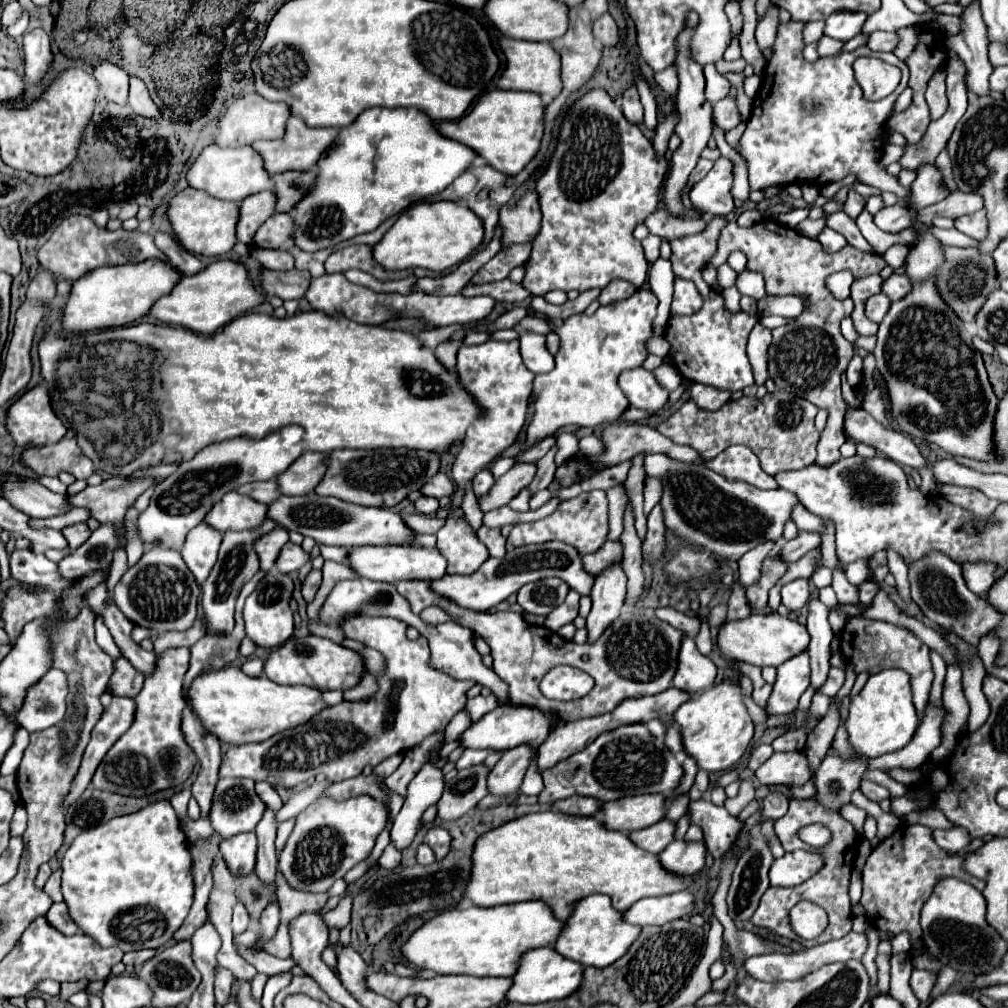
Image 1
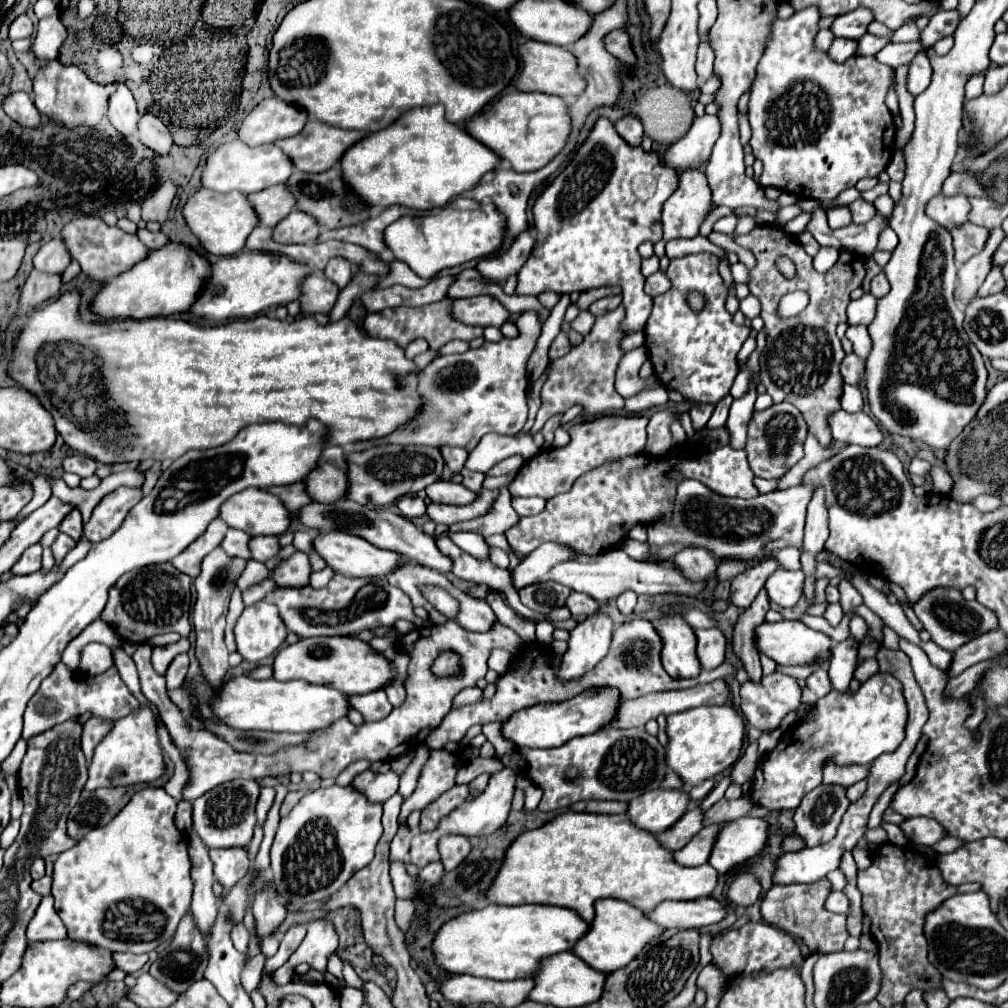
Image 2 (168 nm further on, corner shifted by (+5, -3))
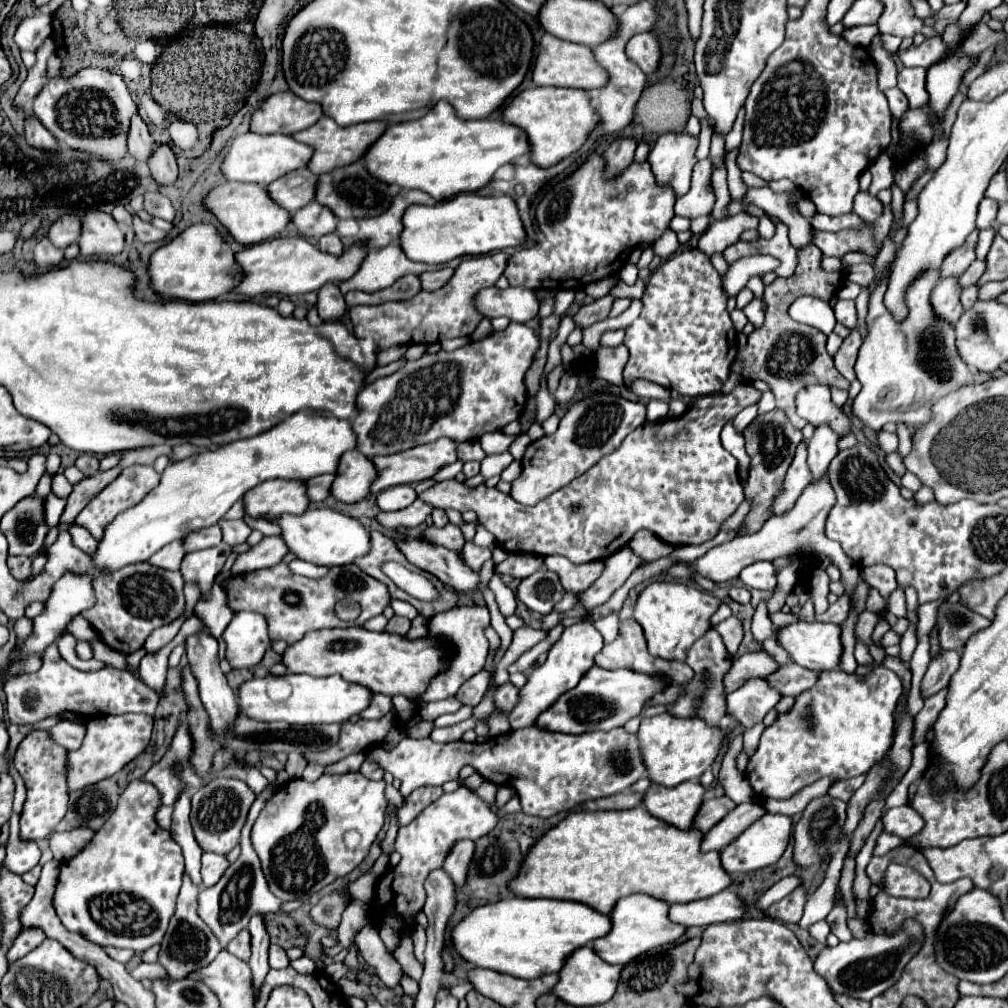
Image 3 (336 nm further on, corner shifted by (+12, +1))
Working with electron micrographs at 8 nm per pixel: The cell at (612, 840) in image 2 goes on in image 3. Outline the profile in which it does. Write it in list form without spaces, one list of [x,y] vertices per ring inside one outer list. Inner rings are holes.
[[[643,805],[627,811],[581,811],[571,813],[557,827],[547,831],[523,861],[523,871],[511,883],[511,891],[521,897],[547,897],[579,901],[609,915],[615,903],[633,893],[647,893],[665,903],[691,903],[707,899],[733,885],[733,875],[723,871],[719,851],[701,851],[703,833],[697,829],[677,829],[653,817]]]

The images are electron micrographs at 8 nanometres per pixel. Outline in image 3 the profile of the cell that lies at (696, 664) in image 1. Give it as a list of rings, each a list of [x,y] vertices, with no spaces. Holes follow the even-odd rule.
[[[653,581],[647,585],[637,603],[635,603],[635,619],[641,623],[645,631],[645,639],[649,645],[651,655],[663,657],[663,659],[685,659],[687,647],[695,643],[699,637],[707,633],[711,627],[709,619],[719,609],[721,599],[717,599],[711,593],[705,593],[703,589],[697,589],[689,583],[681,581]]]

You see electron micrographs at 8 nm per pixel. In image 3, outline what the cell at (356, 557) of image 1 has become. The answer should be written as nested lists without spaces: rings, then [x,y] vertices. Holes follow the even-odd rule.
[[[311,509],[303,515],[285,513],[279,517],[269,517],[269,523],[281,529],[281,539],[297,559],[315,565],[331,567],[331,565],[353,563],[353,559],[365,555],[369,547],[369,531],[357,519],[337,513],[333,509]]]

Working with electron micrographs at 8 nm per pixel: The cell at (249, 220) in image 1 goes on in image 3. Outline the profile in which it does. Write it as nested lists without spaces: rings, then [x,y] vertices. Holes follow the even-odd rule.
[[[297,169],[267,185],[267,191],[277,203],[281,203],[281,207],[287,207],[291,213],[295,213],[315,201],[317,185],[319,175],[311,173],[311,169]]]

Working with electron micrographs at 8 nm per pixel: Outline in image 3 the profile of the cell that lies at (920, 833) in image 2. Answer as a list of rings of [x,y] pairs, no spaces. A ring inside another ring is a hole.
[[[909,805],[887,809],[881,817],[881,823],[883,823],[883,831],[887,831],[889,835],[897,835],[901,839],[909,839],[917,835],[925,825],[923,817],[917,811],[913,811]]]

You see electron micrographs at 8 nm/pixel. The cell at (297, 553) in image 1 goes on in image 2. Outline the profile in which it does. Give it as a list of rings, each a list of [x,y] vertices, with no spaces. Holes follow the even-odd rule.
[[[252,537],[250,541],[250,551],[252,551],[252,557],[260,563],[266,563],[268,559],[276,557],[278,551],[280,551],[280,543],[278,543],[278,537]]]

